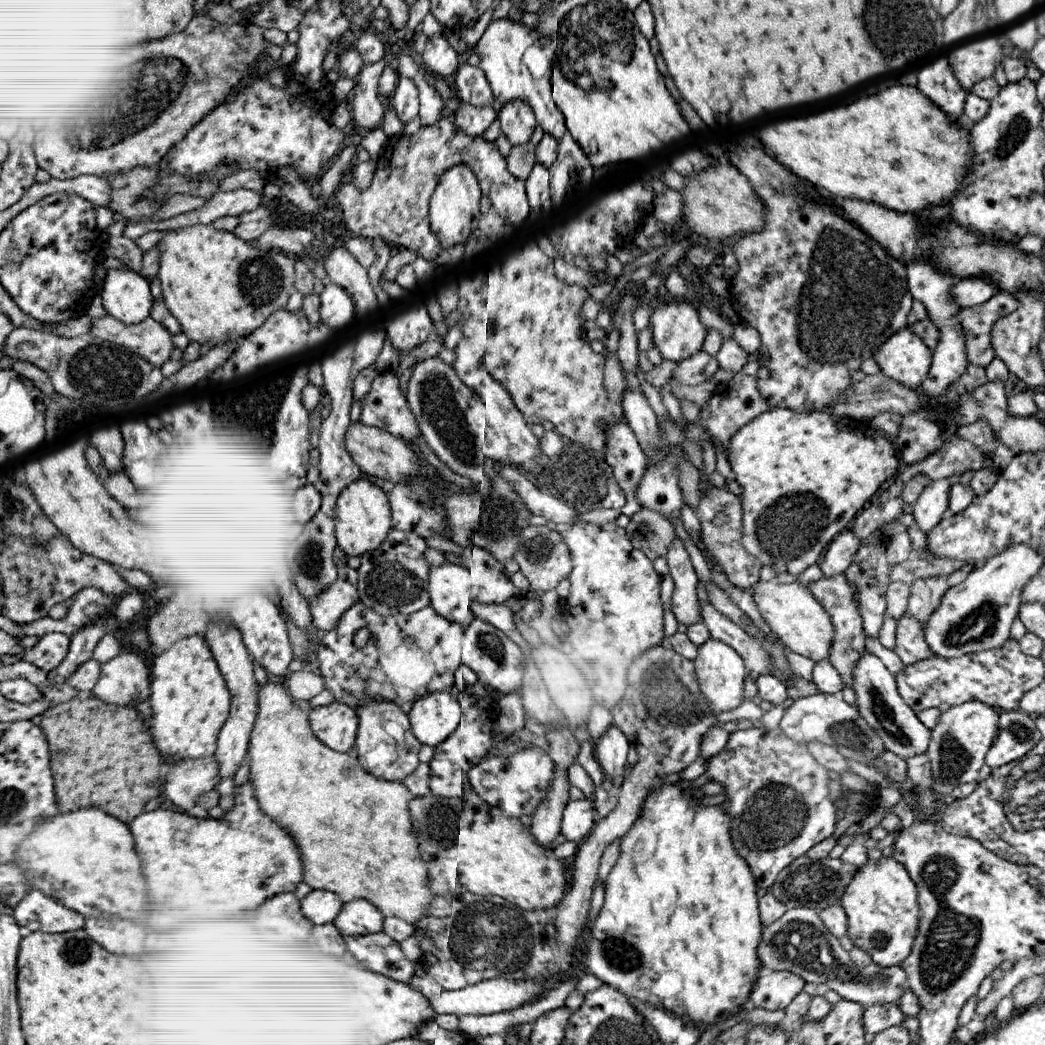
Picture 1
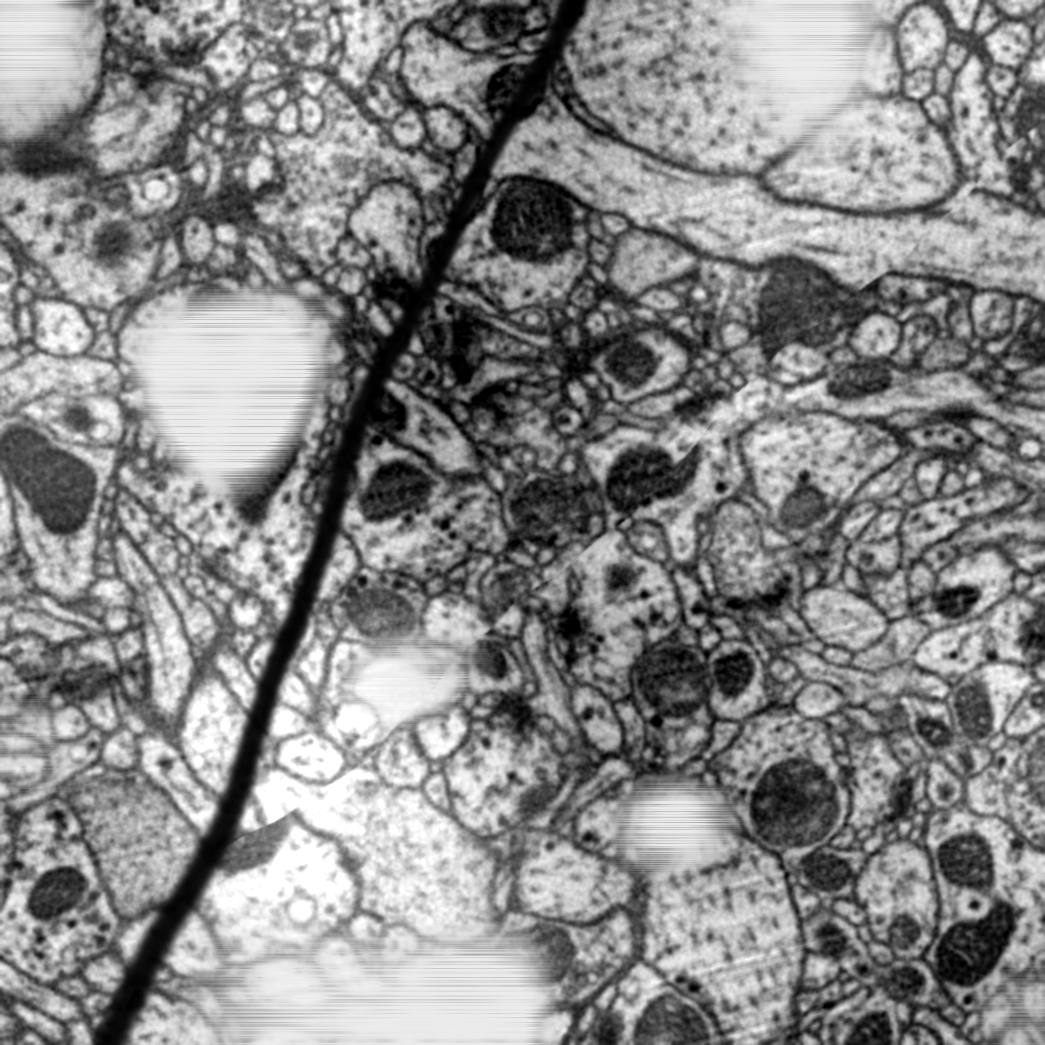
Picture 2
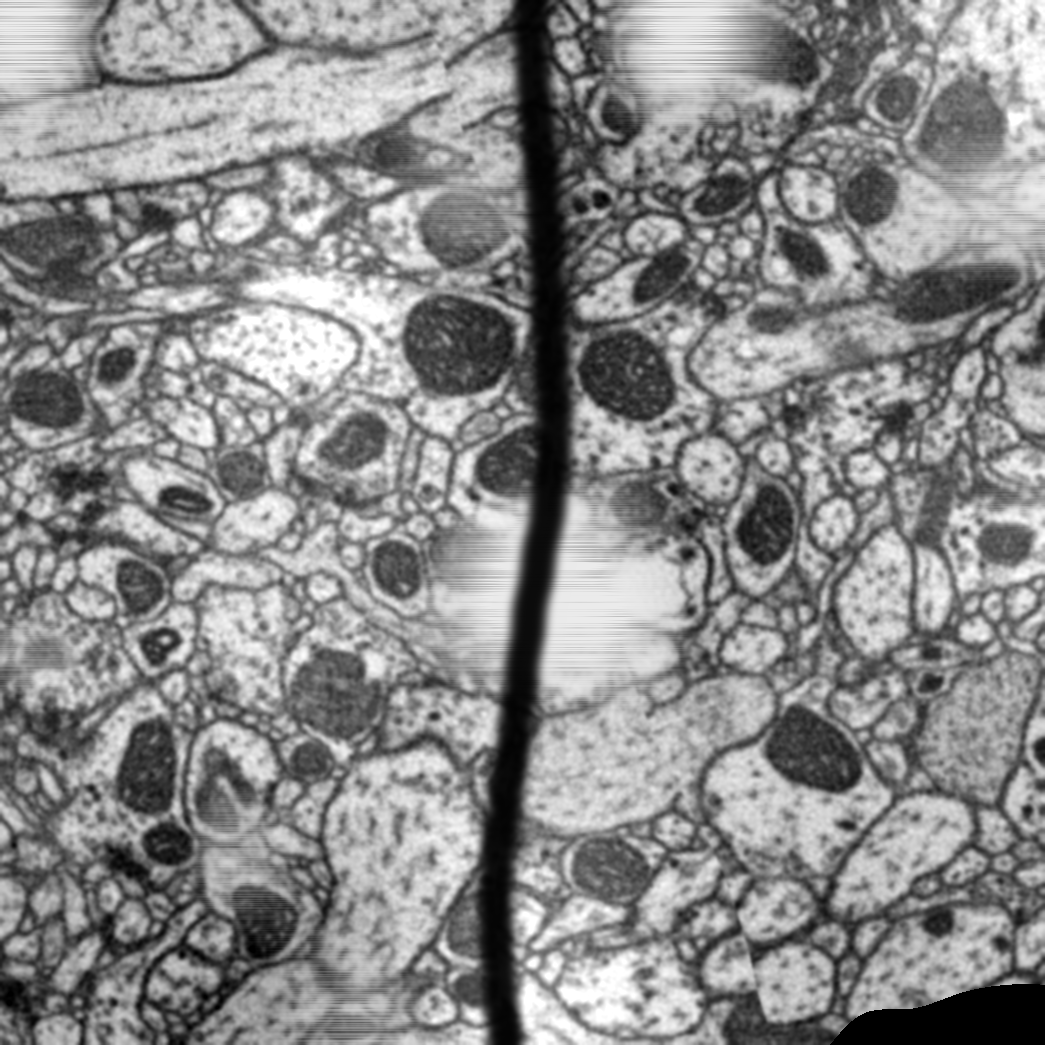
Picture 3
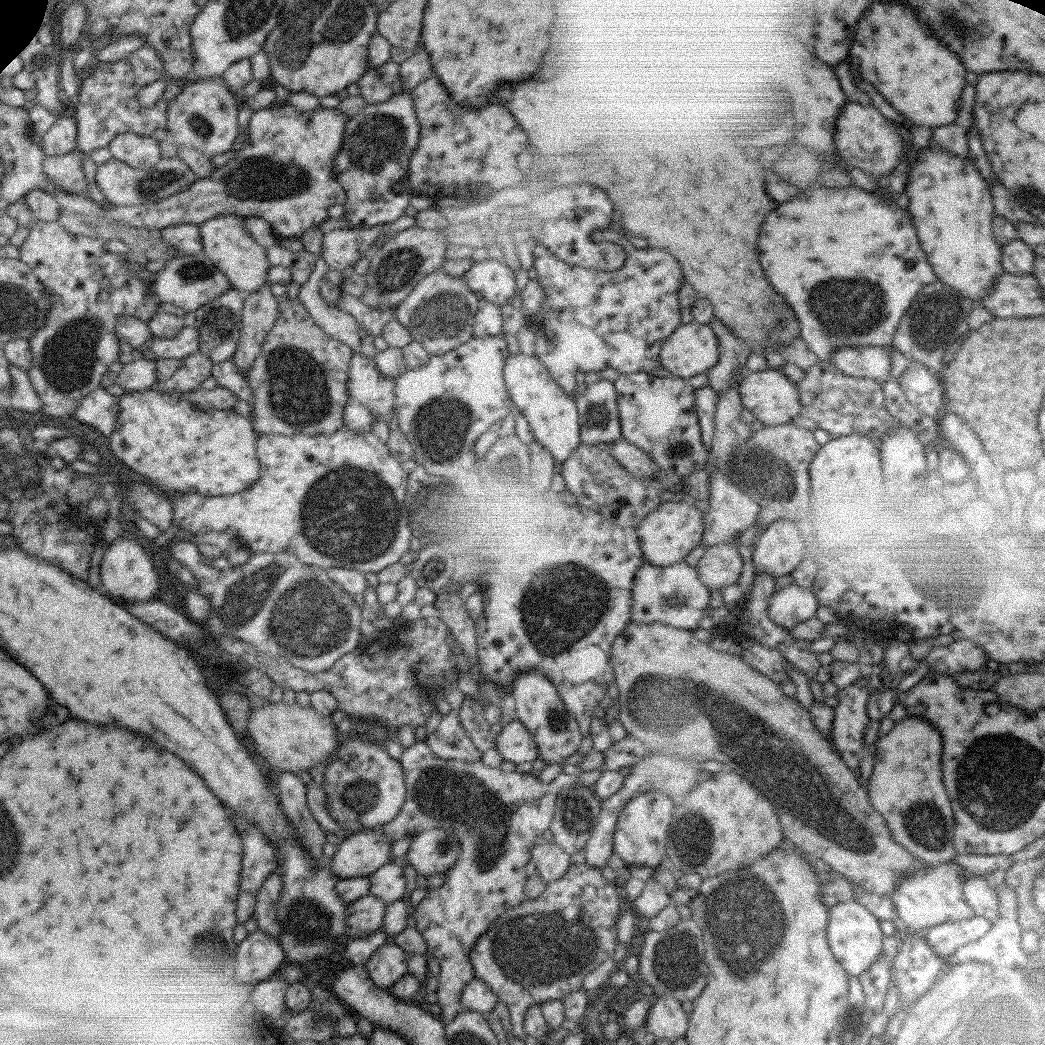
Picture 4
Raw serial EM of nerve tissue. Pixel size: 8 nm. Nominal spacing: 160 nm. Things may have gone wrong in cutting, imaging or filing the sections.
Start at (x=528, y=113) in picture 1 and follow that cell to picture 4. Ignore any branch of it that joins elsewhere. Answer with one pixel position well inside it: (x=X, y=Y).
(x=388, y=964)

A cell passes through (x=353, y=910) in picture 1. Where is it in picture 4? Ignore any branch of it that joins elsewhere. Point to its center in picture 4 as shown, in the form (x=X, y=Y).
(x=800, y=165)

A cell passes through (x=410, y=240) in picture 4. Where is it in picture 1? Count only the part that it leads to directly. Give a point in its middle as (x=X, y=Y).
(x=719, y=670)

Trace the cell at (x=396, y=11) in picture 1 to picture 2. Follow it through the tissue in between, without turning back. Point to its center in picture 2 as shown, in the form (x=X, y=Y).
(x=272, y=21)

